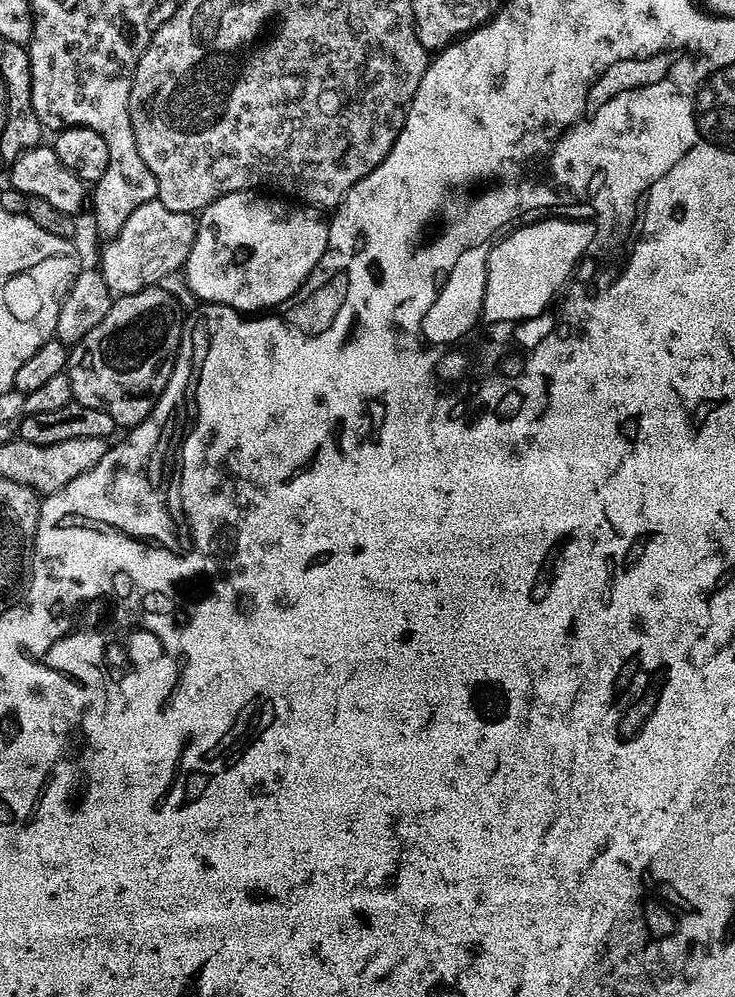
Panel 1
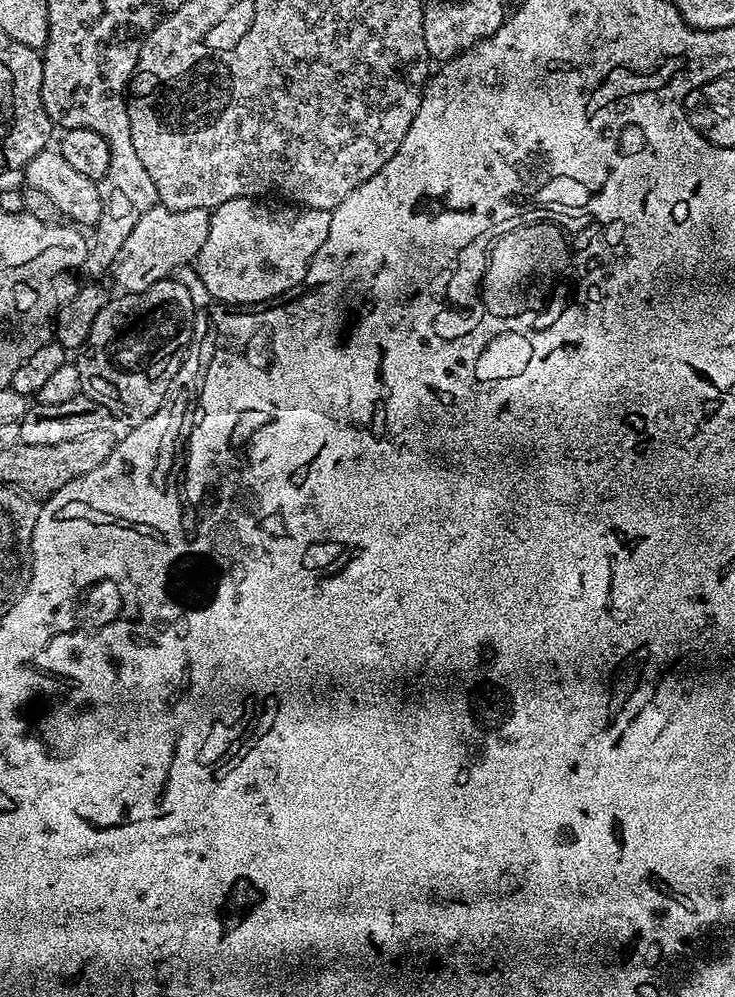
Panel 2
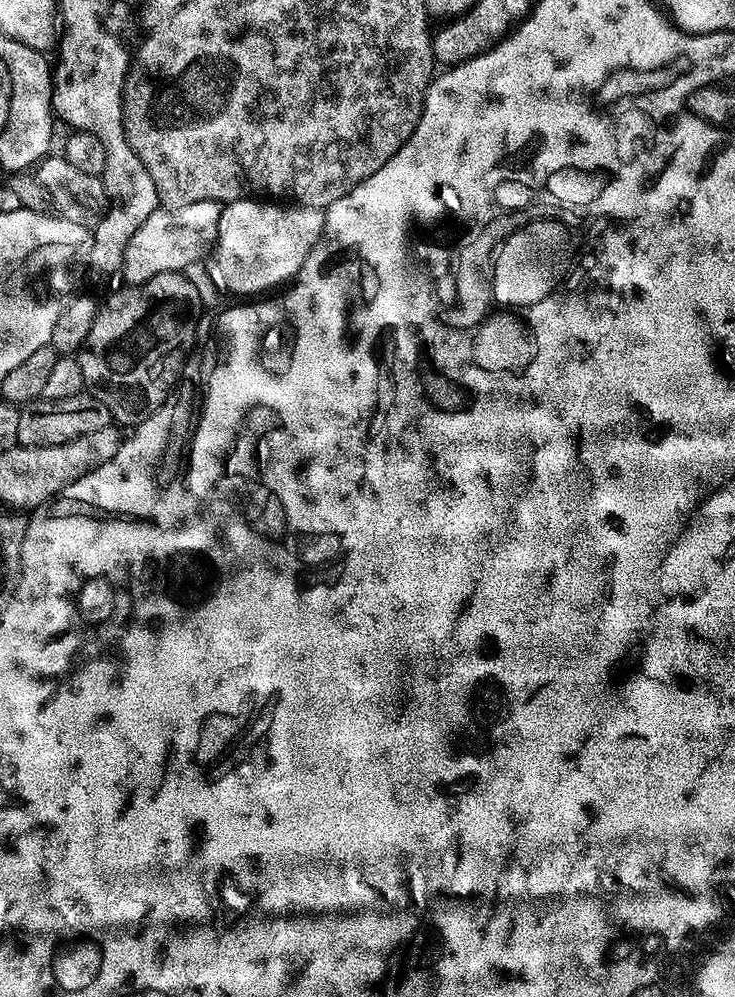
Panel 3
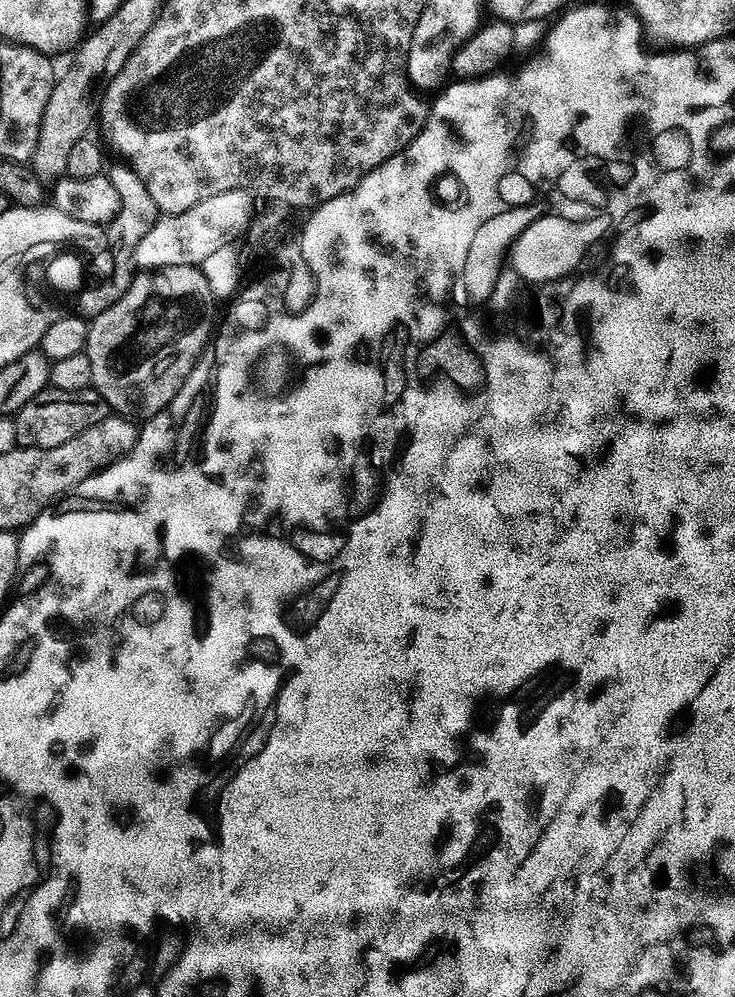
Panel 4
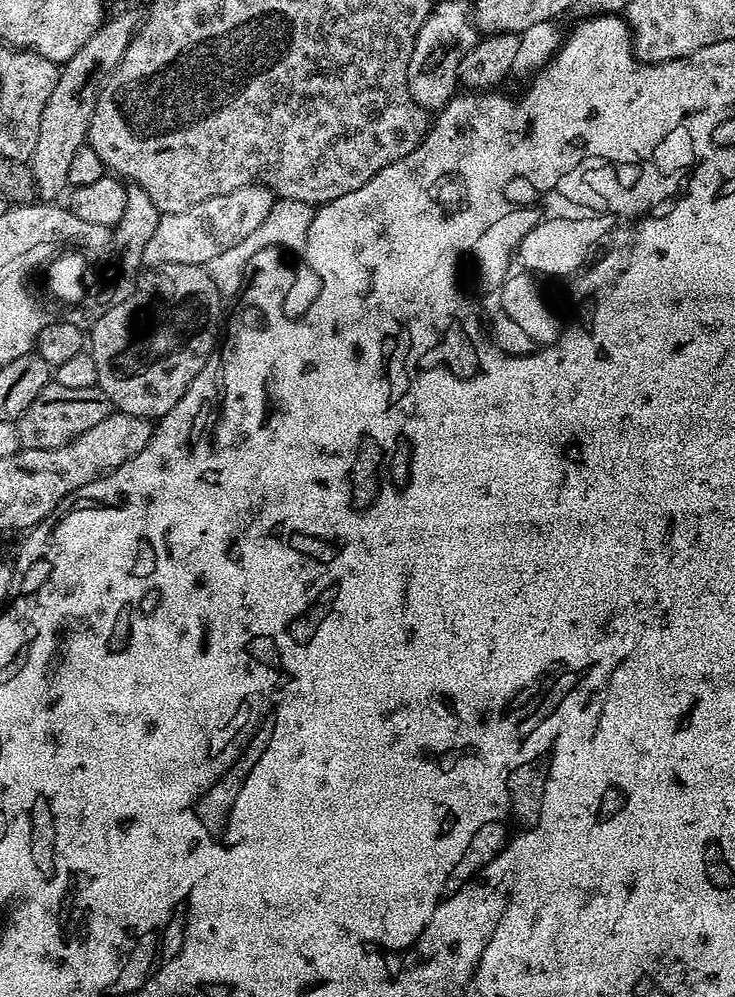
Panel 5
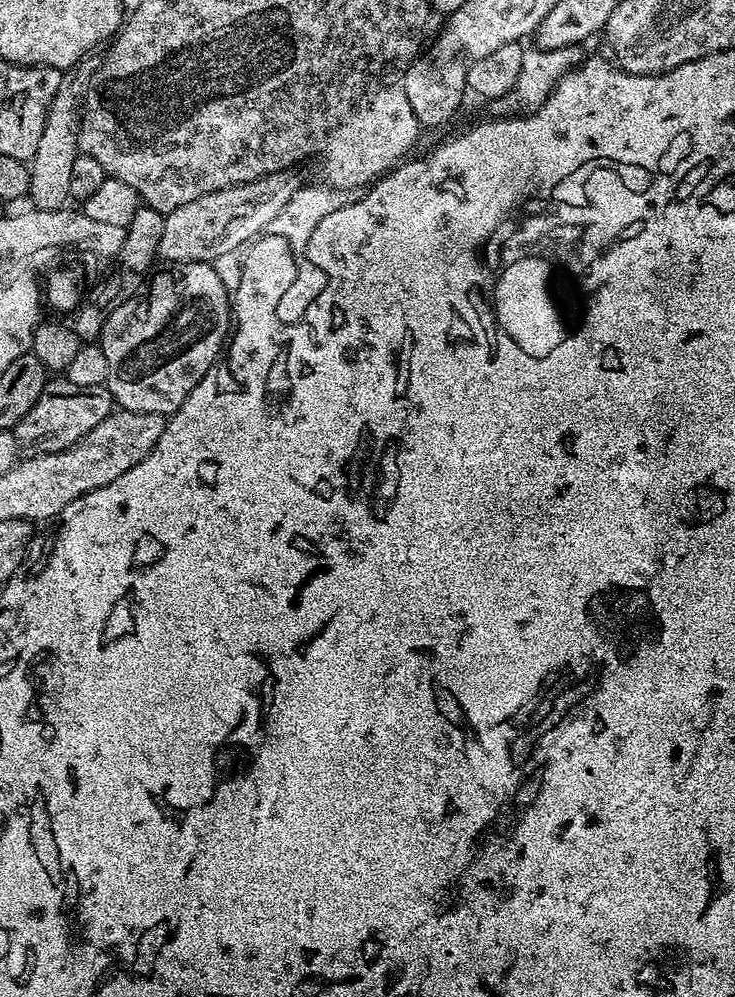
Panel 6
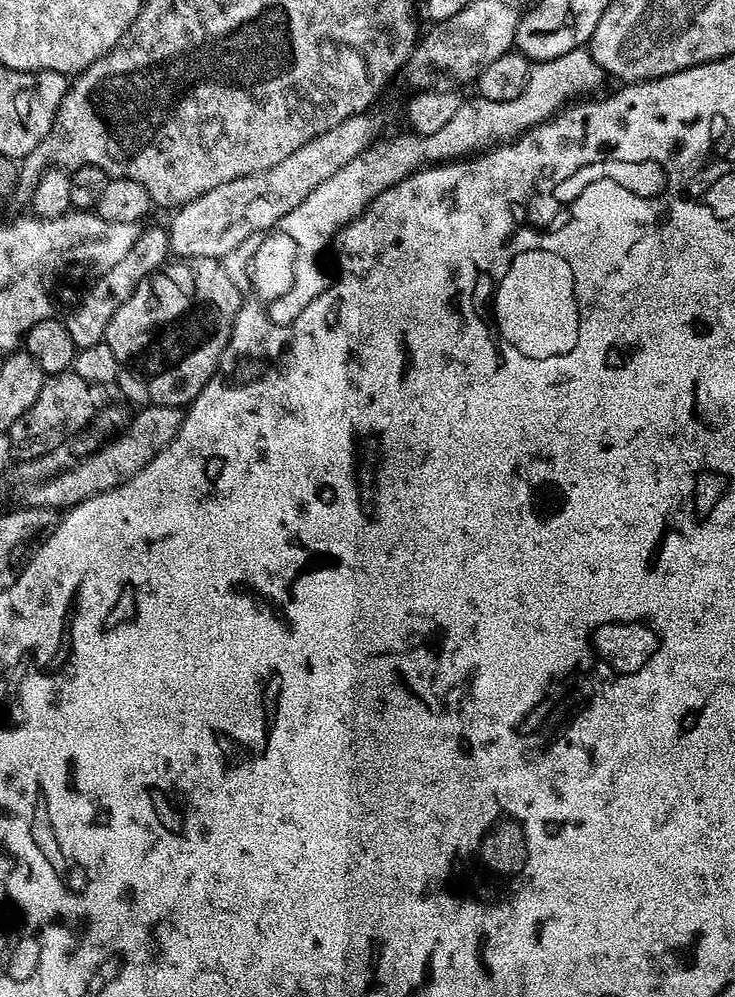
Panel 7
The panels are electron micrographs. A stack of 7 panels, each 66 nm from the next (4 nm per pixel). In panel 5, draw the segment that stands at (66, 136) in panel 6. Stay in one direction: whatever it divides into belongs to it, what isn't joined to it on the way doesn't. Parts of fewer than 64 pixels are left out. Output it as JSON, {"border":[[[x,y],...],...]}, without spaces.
{"border":[[[120,12],[117,16],[111,16],[101,23],[100,29],[88,39],[86,46],[79,48],[74,58],[60,68],[60,77],[56,80],[50,99],[46,101],[46,110],[42,110],[42,122],[38,122],[38,142],[34,142],[30,161],[36,194],[41,201],[56,202],[60,195],[60,199],[65,195],[69,187],[70,162],[74,154],[85,147],[88,139],[88,127],[96,109],[98,82],[120,65],[122,54],[126,54],[126,46],[130,46],[142,23],[141,13]]]}

